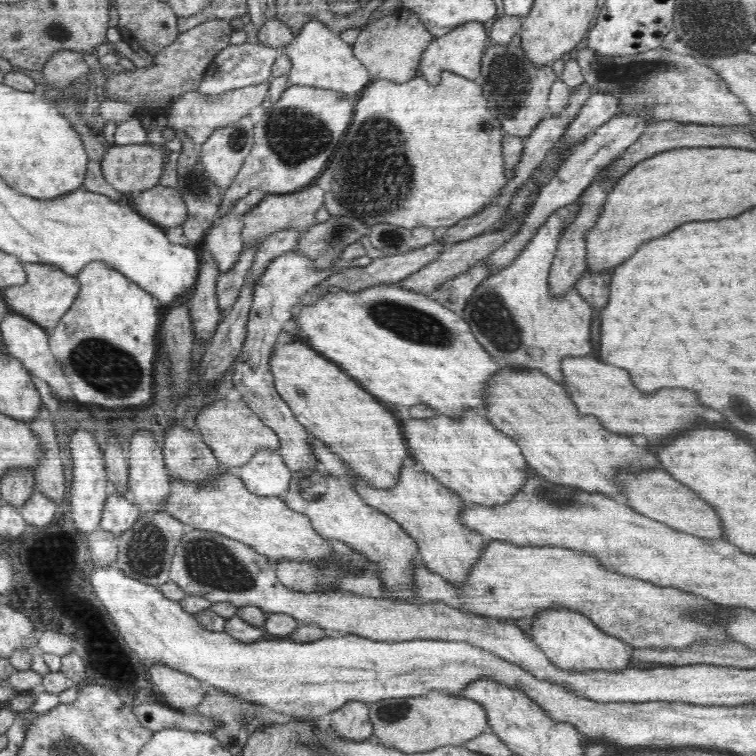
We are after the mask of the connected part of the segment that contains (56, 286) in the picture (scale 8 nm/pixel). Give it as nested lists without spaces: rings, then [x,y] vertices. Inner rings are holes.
[[[23,263],[27,281],[18,286],[3,289],[3,297],[10,310],[34,321],[43,329],[53,329],[58,321],[66,314],[77,297],[81,284],[76,276],[66,274],[54,265]]]

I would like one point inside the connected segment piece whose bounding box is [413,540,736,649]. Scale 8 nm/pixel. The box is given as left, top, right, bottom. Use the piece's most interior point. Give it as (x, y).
(508, 581)

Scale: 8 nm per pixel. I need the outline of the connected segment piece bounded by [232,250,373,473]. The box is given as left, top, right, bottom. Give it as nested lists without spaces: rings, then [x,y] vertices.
[[[290,251],[273,258],[265,271],[253,282],[254,292],[250,314],[246,323],[247,337],[236,357],[233,367],[233,386],[240,392],[241,399],[279,436],[280,450],[284,462],[290,472],[304,469],[315,469],[318,460],[313,456],[310,441],[314,438],[295,419],[292,409],[282,400],[275,389],[269,360],[278,344],[280,333],[290,323],[292,310],[304,296],[322,280],[346,268],[368,266],[373,261],[368,255],[351,261],[336,259],[329,269],[316,269],[314,261],[304,253]]]

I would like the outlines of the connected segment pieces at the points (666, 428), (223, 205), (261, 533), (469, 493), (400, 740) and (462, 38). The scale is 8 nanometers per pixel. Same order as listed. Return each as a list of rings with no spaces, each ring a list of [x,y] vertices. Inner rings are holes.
[[[589,356],[561,360],[563,386],[566,394],[584,415],[598,417],[601,425],[619,435],[643,434],[650,445],[662,445],[700,422],[700,404],[696,394],[684,388],[664,388],[654,394],[644,394],[632,386],[626,370],[608,366]]]
[[[289,85],[278,102],[267,110],[264,120],[268,122],[258,122],[254,126],[250,154],[223,195],[218,210],[220,215],[225,215],[232,205],[241,202],[249,190],[264,190],[270,195],[288,194],[315,184],[350,126],[354,107],[354,101],[335,90]]]
[[[229,470],[212,477],[205,485],[174,477],[170,478],[169,483],[170,494],[163,502],[163,510],[183,522],[188,529],[220,533],[253,546],[256,553],[268,557],[272,562],[294,559],[323,565],[331,557],[328,539],[315,531],[305,514],[288,508],[281,497],[250,493],[244,481],[238,475],[230,474]]]
[[[466,409],[457,419],[450,415],[436,414],[427,419],[407,418],[400,423],[410,456],[422,464],[422,468],[440,484],[460,495],[466,504],[476,503],[482,506],[504,504],[521,491],[525,480],[532,473],[536,473],[527,464],[518,443],[502,431],[498,431],[478,409]]]
[[[432,691],[417,697],[389,698],[370,703],[369,710],[376,740],[406,754],[456,746],[482,733],[492,733],[483,706],[460,695]]]
[[[478,21],[463,22],[455,26],[448,34],[433,37],[432,42],[426,46],[420,57],[419,68],[422,70],[422,76],[432,86],[441,81],[441,74],[445,70],[474,81],[480,76],[482,57],[488,39],[486,26]]]

